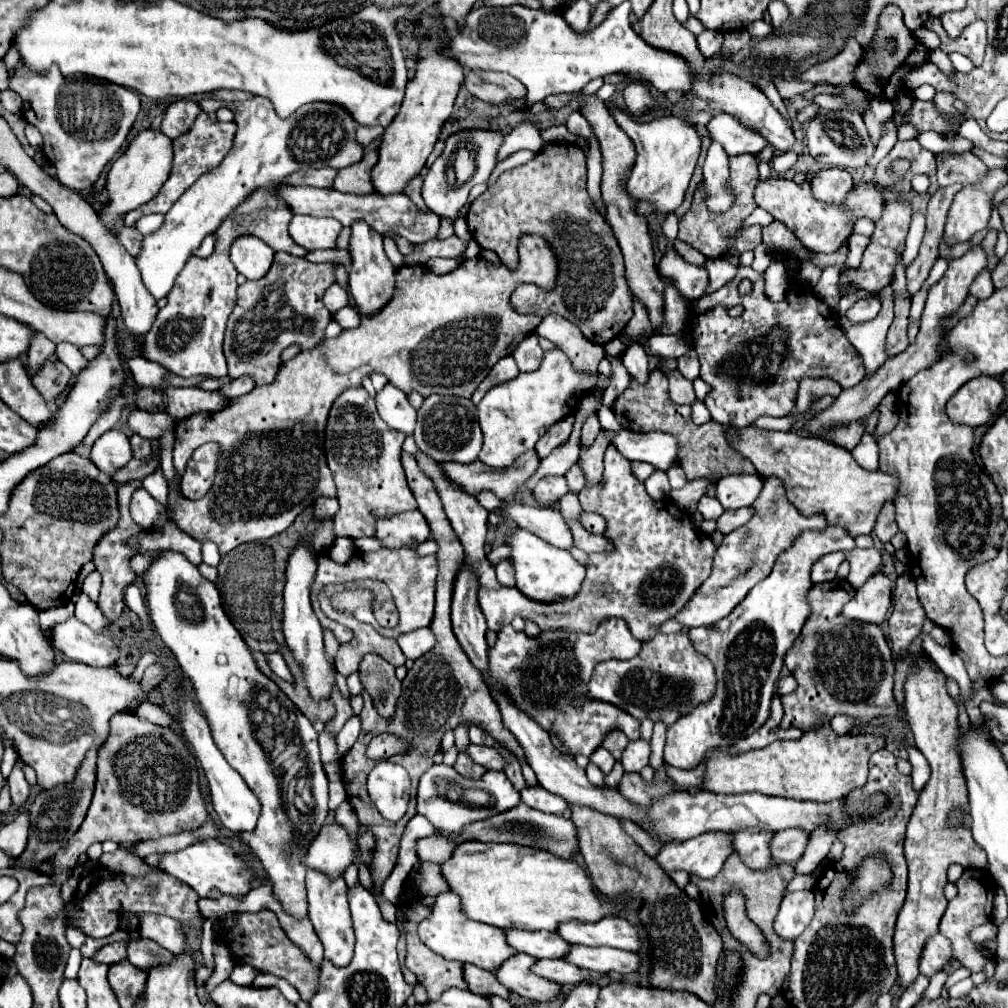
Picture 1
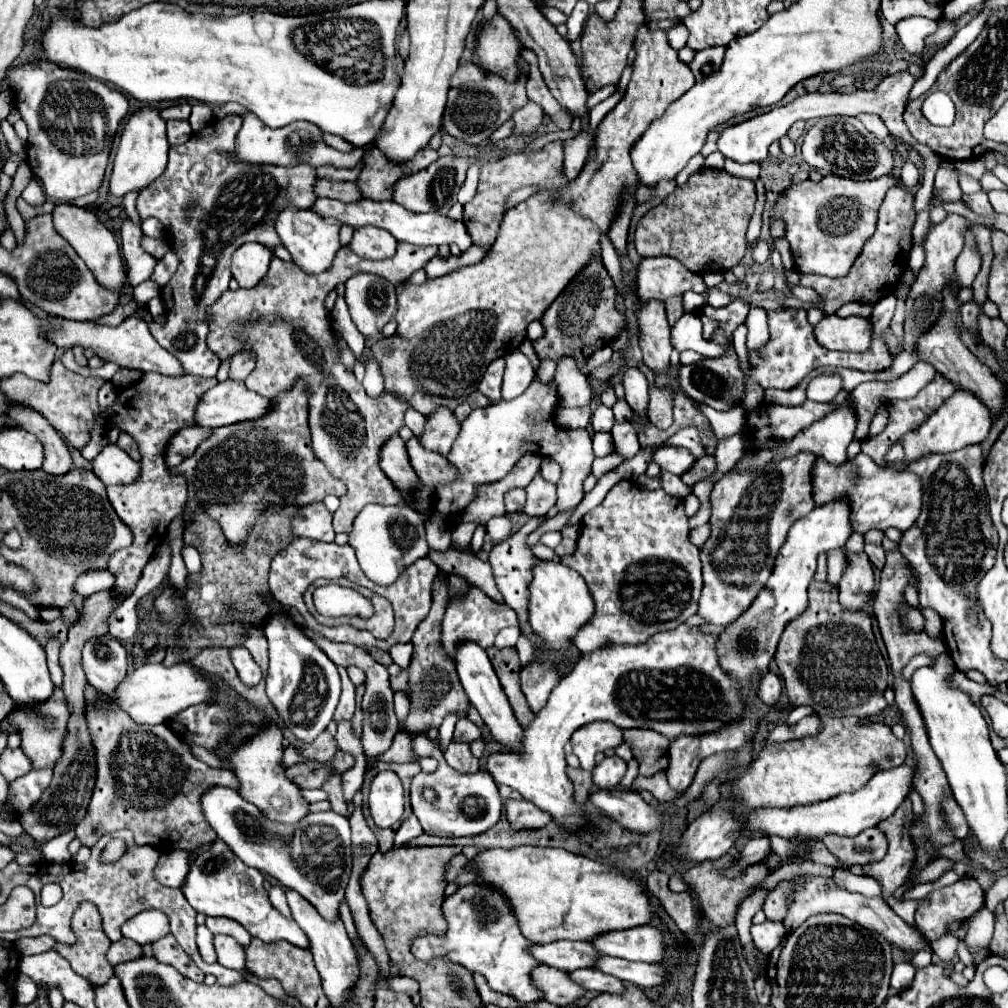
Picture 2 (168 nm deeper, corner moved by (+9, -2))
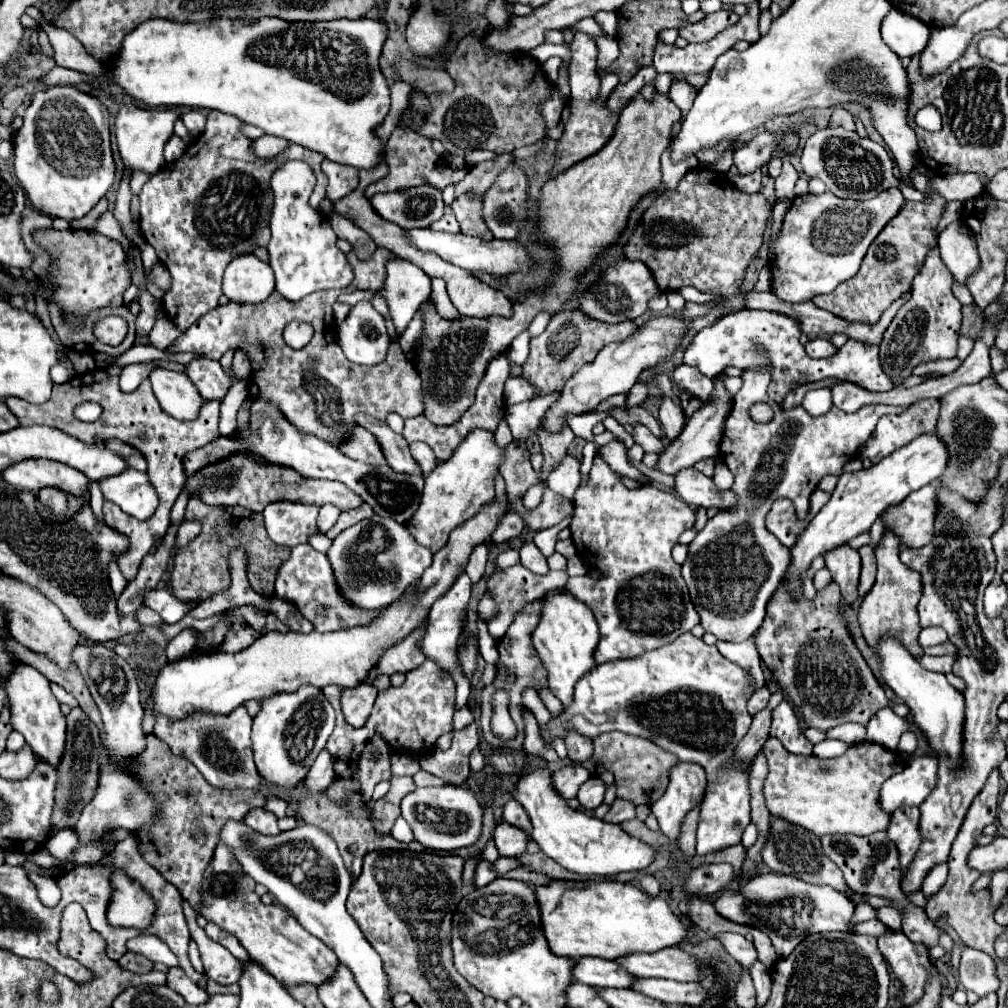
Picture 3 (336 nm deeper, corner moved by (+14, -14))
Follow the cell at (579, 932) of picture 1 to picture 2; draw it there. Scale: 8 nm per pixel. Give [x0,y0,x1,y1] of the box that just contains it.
[591,926,665,962]

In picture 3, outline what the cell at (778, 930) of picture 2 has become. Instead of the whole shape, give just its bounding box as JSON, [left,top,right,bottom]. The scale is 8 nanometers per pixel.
[718,934,758,968]

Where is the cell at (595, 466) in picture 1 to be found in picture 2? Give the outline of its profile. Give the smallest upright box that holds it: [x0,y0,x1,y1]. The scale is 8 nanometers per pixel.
[435,380,595,520]

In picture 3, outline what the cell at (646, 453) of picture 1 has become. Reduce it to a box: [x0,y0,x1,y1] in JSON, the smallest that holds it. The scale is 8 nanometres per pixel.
[674,468,734,508]

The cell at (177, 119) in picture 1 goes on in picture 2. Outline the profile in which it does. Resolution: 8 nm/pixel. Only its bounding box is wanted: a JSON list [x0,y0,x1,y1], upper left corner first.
[167,120,193,146]

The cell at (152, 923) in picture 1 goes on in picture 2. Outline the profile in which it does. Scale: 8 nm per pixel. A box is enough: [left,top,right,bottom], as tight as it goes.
[153,934,203,982]

